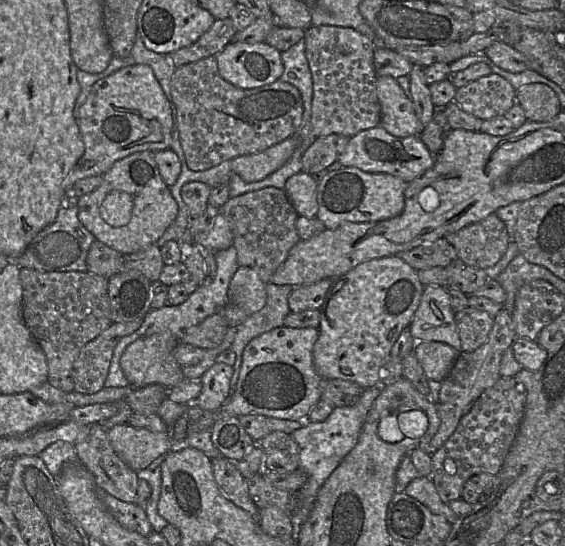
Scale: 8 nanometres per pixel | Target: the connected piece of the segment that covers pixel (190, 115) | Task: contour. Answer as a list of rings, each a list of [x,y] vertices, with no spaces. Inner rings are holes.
[[[215,56],[176,68],[171,79],[171,93],[177,111],[180,143],[187,165],[193,171],[207,170],[223,161],[264,151],[296,135],[302,122],[304,105],[295,86],[277,79],[257,88],[239,88],[220,75]]]

